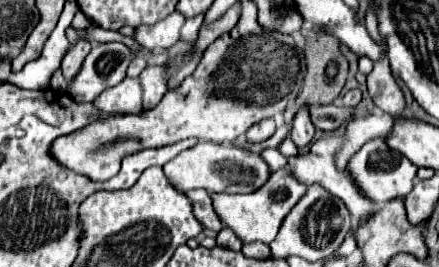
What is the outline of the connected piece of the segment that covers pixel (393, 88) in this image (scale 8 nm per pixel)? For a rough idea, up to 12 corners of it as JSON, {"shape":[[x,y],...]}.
{"shape":[[386,62],[368,74],[372,102],[402,116],[404,96]]}

